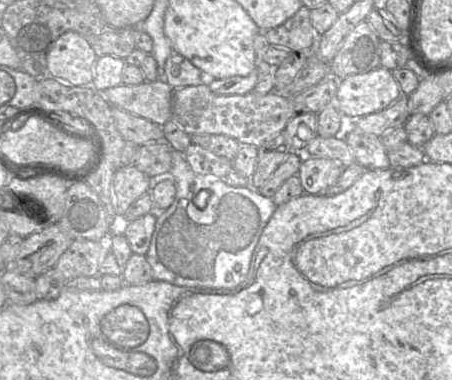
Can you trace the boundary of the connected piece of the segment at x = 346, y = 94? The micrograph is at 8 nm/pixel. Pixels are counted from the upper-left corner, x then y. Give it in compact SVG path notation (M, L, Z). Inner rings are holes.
M382 66L364 74L349 75L339 80L335 103L345 117L361 118L386 109L402 95L400 86L392 71Z

